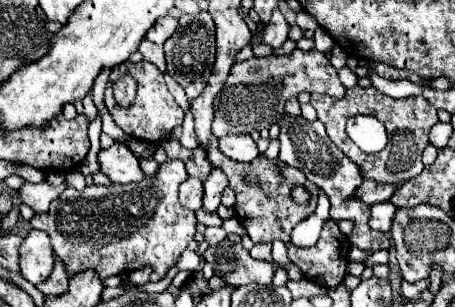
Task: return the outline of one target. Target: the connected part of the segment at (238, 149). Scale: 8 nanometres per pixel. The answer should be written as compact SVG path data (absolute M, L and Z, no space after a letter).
M229 134L219 138L219 150L237 162L251 162L253 158L259 156L257 144L249 134Z

